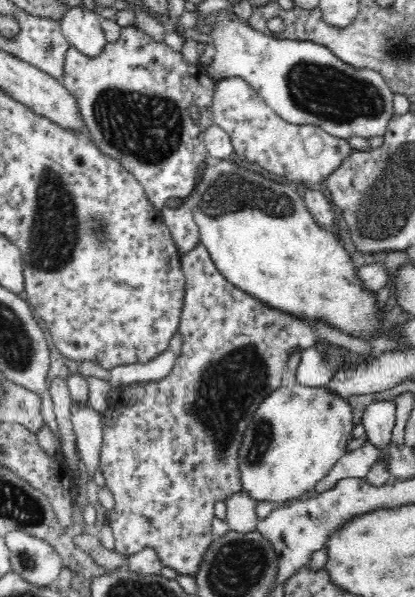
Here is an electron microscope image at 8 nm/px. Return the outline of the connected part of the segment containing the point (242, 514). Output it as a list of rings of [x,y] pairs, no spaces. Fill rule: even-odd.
[[[244,490],[231,492],[224,500],[226,504],[226,524],[230,531],[241,533],[254,532],[259,518],[255,513],[256,501]]]

